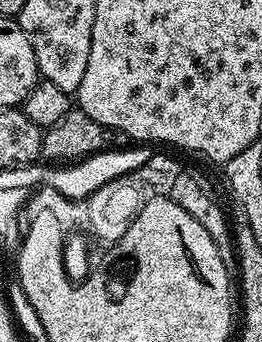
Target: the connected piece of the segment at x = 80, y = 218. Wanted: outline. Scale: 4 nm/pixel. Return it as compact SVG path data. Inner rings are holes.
M154 153L142 167L129 171L117 179L112 179L106 186L100 187L82 200L67 199L54 188L40 187L33 199L30 199L27 208L28 222L41 220L43 214L48 214L55 220L58 231L62 233L81 233L111 246L126 233L127 226L134 218L146 200L151 196L166 196L175 180L183 174L183 168L173 158L165 154ZM30 207L30 208L29 208Z

